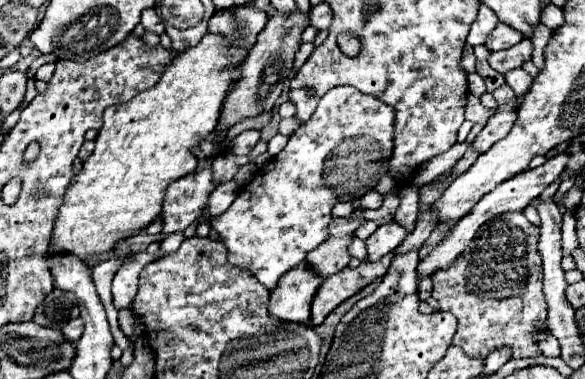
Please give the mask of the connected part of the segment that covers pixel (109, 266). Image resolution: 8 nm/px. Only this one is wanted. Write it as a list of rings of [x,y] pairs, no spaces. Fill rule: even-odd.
[[[110,258],[110,260],[100,260],[96,262],[90,272],[92,272],[92,282],[96,286],[96,292],[106,308],[106,314],[108,314],[108,324],[114,326],[118,324],[118,310],[114,308],[114,302],[112,302],[112,292],[110,292],[110,282],[118,270],[118,260],[116,258]]]

